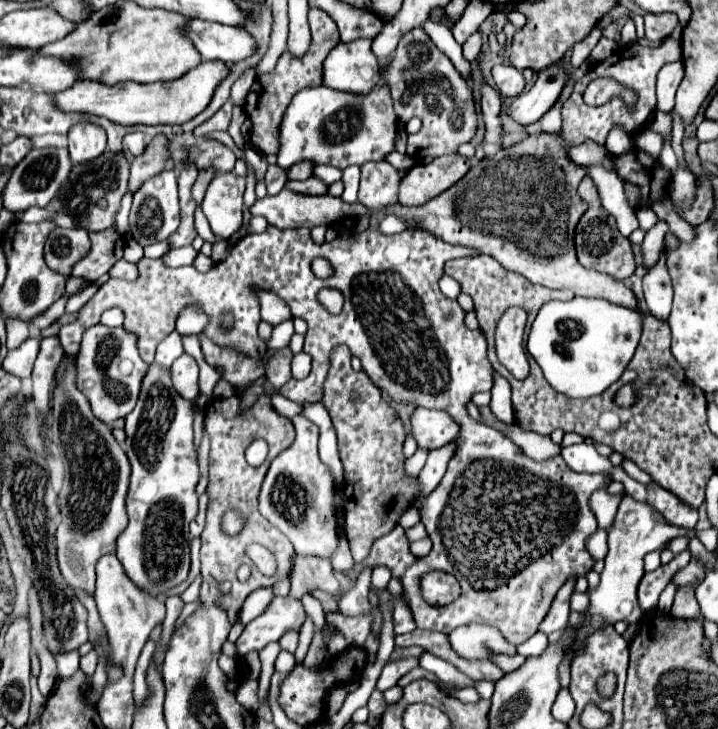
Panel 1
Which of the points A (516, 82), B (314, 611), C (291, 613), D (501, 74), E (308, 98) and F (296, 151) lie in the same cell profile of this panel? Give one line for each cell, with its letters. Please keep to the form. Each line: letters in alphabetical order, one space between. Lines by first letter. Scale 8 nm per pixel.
A D
B
C
E F

